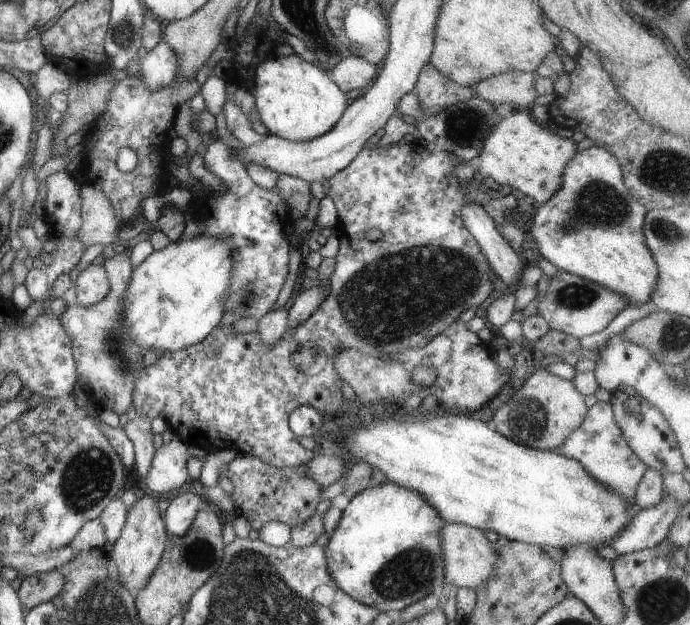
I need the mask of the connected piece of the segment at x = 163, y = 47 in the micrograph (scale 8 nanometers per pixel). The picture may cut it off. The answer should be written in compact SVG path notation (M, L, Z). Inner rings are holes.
M165 40L159 41L138 61L139 78L149 92L157 92L171 84L177 68L177 56Z

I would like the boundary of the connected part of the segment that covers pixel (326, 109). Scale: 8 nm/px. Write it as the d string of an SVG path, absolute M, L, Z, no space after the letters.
M293 53L265 57L257 64L254 76L252 95L259 121L269 135L291 142L307 142L329 132L349 103L330 79L328 71Z

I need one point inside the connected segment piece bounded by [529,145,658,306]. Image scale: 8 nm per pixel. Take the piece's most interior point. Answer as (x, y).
(590, 227)

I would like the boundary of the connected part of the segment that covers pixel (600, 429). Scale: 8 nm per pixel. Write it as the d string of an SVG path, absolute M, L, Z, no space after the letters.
M596 401L591 407L587 407L583 422L567 434L567 438L555 451L579 462L584 472L587 472L595 482L599 482L609 492L619 494L629 504L634 502L633 497L639 480L648 468L627 446L621 430L615 424L611 405L601 401Z

